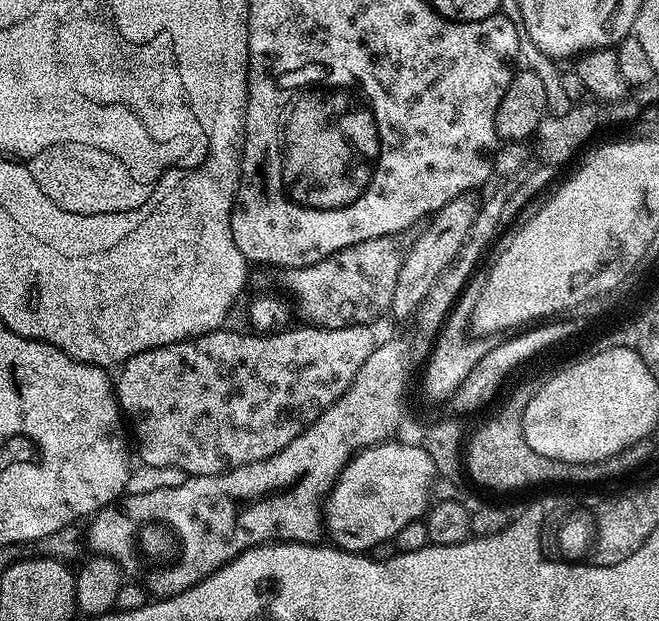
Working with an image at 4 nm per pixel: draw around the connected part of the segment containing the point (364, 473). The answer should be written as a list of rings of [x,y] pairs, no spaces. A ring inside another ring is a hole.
[[[385,442],[382,444],[373,444],[370,448],[361,448],[359,452],[353,455],[349,460],[347,466],[340,471],[340,476],[336,480],[336,484],[328,491],[328,495],[322,505],[322,528],[329,536],[331,543],[337,548],[343,548],[345,552],[354,552],[357,554],[364,554],[369,551],[372,546],[378,545],[387,539],[395,540],[398,530],[402,530],[402,526],[406,526],[410,522],[421,519],[425,515],[426,509],[430,504],[430,497],[432,496],[432,486],[434,477],[437,475],[435,466],[432,465],[429,454],[426,450],[421,448],[419,443],[414,444],[392,444],[396,442]]]

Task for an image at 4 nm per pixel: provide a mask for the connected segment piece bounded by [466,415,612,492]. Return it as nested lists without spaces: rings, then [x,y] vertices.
[[[494,415],[486,419],[484,425],[477,430],[466,444],[466,472],[472,475],[476,484],[484,488],[497,488],[500,492],[512,492],[515,488],[532,488],[535,484],[583,484],[595,485],[592,476],[596,472],[604,472],[604,468],[612,468],[599,460],[600,468],[589,468],[587,464],[571,464],[554,458],[546,458],[534,450],[530,450],[530,442],[526,442],[524,428],[516,428],[516,420],[497,420]]]

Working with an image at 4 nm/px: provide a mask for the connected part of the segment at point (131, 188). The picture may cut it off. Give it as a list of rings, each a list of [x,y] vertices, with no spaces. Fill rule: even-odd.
[[[50,144],[44,150],[20,156],[31,163],[34,182],[42,186],[42,194],[46,194],[46,198],[50,198],[50,202],[62,210],[74,214],[93,216],[129,212],[142,206],[154,188],[153,180],[136,178],[134,172],[122,172],[120,162],[114,162],[110,156],[78,144]]]

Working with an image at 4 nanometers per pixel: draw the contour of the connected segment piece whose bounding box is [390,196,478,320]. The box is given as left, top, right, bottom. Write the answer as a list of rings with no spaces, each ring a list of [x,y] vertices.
[[[460,196],[452,200],[446,206],[442,206],[442,210],[438,210],[436,215],[423,225],[424,233],[421,231],[408,249],[402,262],[402,270],[398,270],[398,282],[394,282],[394,298],[390,309],[390,316],[394,319],[404,320],[407,316],[408,319],[415,317],[420,309],[420,303],[430,291],[430,286],[433,286],[438,276],[446,270],[450,262],[453,262],[477,214],[477,205],[472,205],[470,201],[468,196]]]

